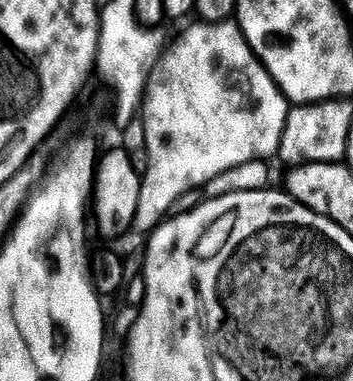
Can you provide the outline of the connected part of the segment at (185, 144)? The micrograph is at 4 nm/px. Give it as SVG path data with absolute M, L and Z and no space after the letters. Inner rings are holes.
M195 21L195 24L164 55L162 52L161 58L154 64L147 80L147 89L141 104L141 118L144 121L145 141L147 142L145 148L147 172L144 170L141 175L141 197L137 201L137 213L135 219L131 222L130 231L148 236L160 223L168 218L170 206L173 201L176 201L177 197L182 197L190 191L203 189L207 183L213 181L219 174L225 173L226 170L255 160L270 160L270 155L278 156L288 110L289 100L287 96L275 84L275 78L264 69L263 62L255 56L253 49L247 44L247 38L244 37L243 30L239 28L238 22L205 23Z

